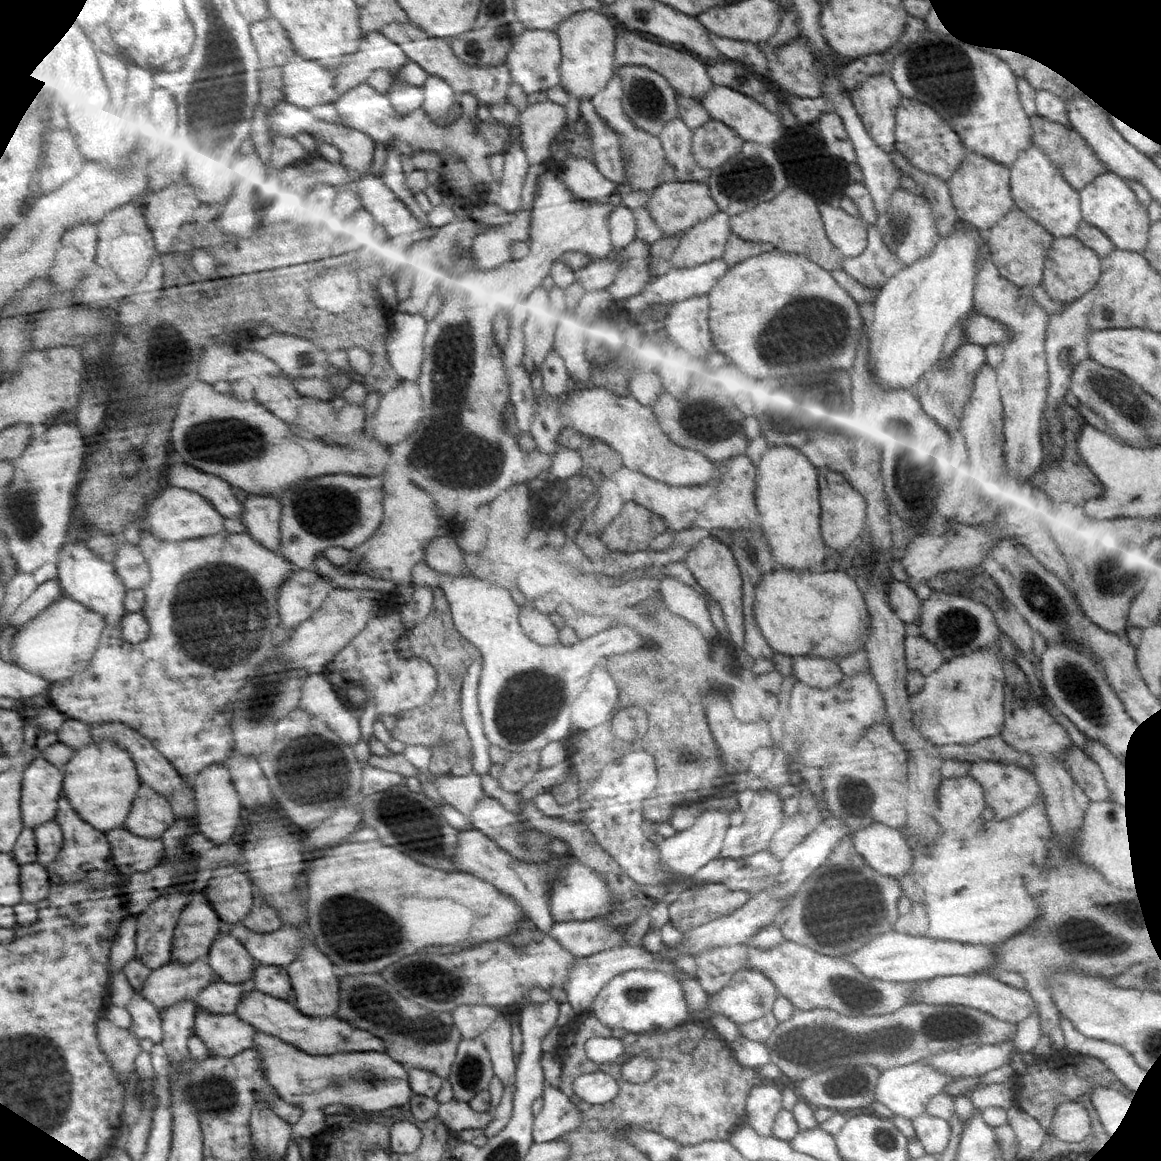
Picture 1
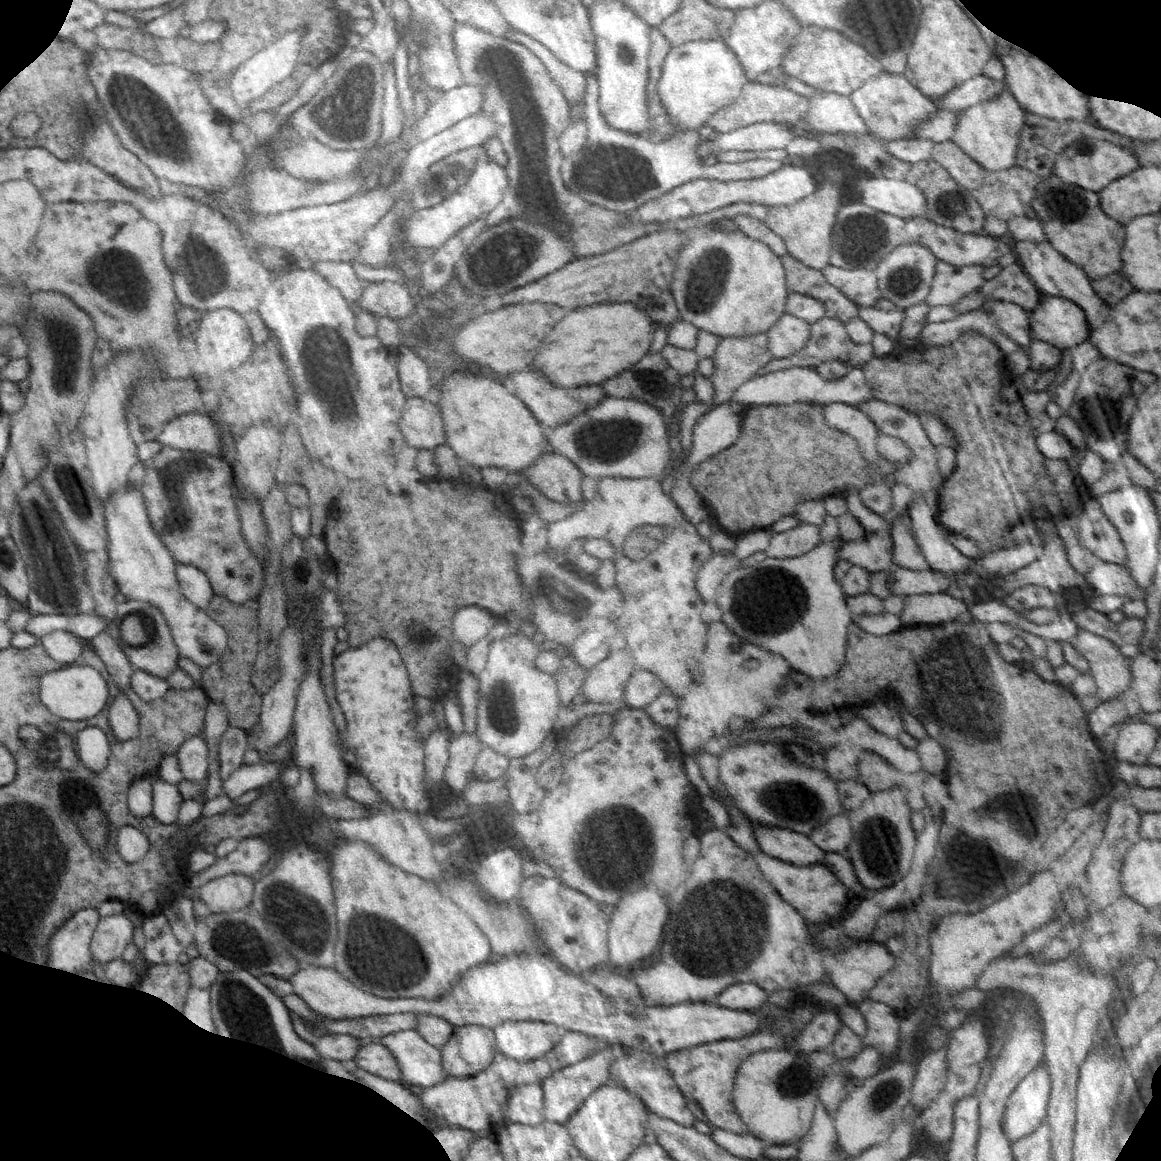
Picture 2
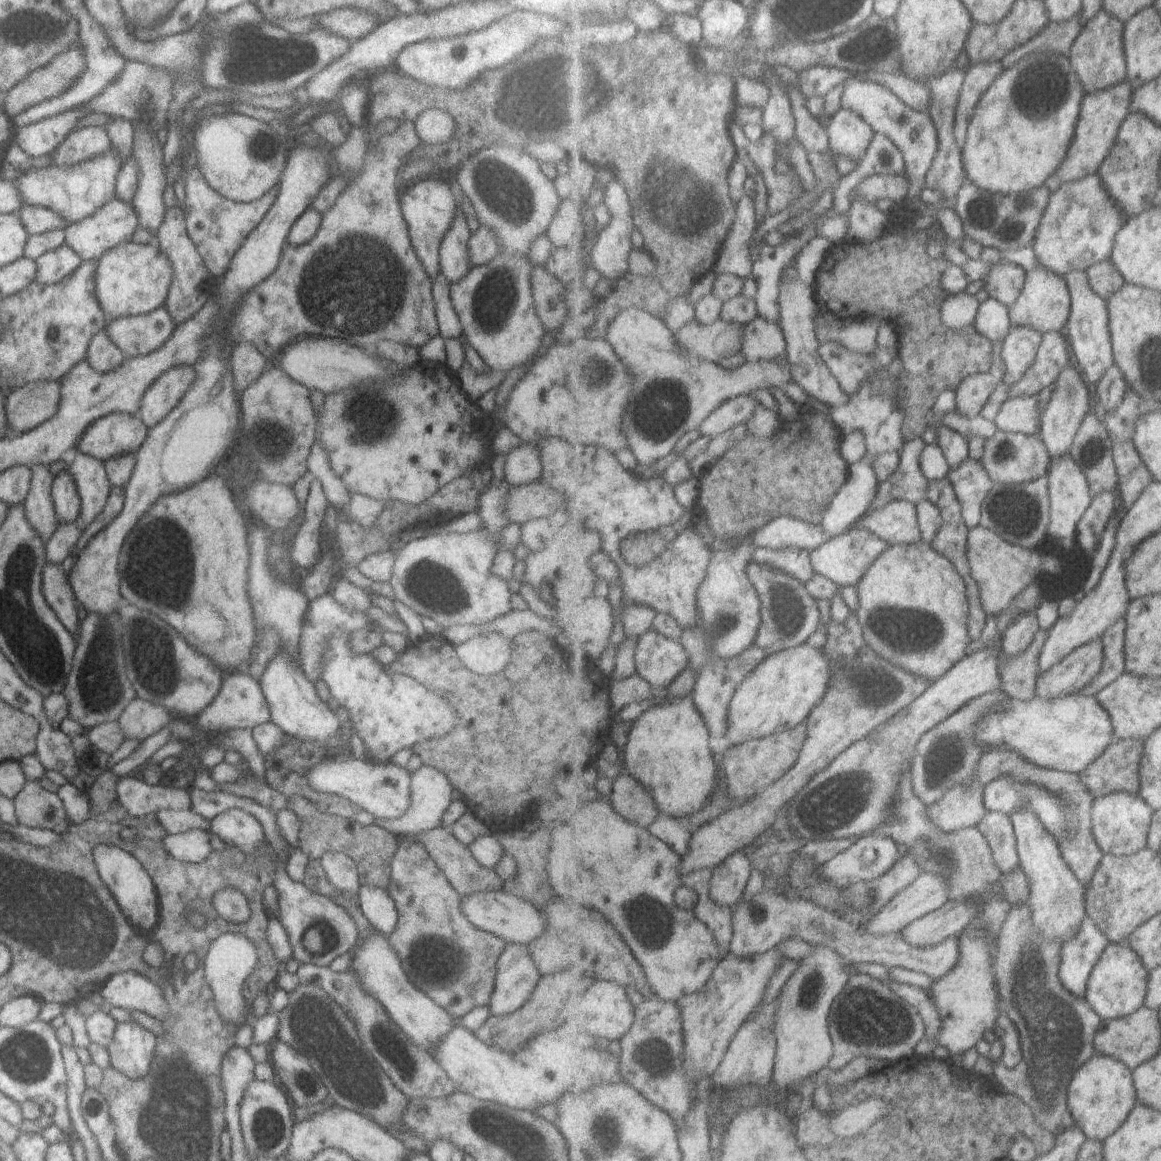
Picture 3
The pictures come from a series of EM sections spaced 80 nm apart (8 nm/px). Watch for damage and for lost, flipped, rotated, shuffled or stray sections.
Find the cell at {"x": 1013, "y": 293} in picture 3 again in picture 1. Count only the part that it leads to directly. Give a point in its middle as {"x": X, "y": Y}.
{"x": 535, "y": 59}

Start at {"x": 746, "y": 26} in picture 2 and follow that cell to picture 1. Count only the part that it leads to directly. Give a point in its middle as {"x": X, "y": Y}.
{"x": 981, "y": 190}

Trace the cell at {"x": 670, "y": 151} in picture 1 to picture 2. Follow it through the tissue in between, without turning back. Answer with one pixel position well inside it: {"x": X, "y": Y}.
{"x": 950, "y": 281}

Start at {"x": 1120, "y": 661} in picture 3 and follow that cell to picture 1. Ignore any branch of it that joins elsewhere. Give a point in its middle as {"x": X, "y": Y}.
{"x": 936, "y": 188}

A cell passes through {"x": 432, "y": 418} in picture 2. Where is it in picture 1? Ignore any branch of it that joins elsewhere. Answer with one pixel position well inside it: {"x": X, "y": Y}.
{"x": 823, "y": 672}

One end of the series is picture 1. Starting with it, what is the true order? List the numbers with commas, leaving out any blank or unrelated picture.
1, 3, 2

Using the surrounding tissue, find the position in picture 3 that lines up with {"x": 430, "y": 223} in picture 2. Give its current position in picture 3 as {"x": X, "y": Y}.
{"x": 813, "y": 891}

